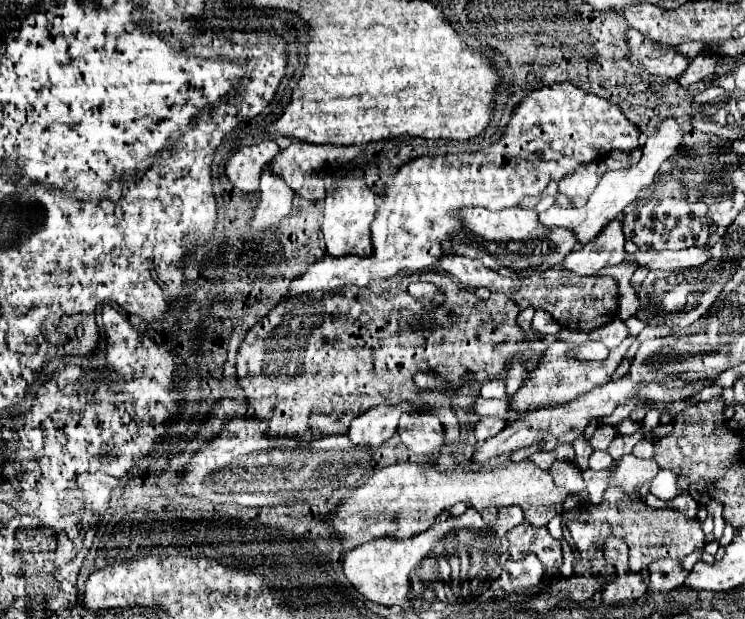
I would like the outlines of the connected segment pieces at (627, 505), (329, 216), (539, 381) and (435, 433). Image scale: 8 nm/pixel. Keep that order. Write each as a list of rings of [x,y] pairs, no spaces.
[[[608,490],[604,494],[604,500],[588,510],[584,514],[582,510],[570,510],[562,516],[562,522],[568,524],[574,545],[578,548],[580,558],[588,560],[590,558],[590,548],[598,550],[598,546],[604,542],[606,536],[616,536],[622,538],[628,544],[630,552],[630,570],[638,572],[648,568],[648,564],[660,560],[660,558],[678,558],[682,560],[684,556],[702,550],[706,546],[706,534],[700,526],[698,518],[688,518],[678,510],[656,510],[650,508],[644,502],[644,496],[638,492],[616,492]]]
[[[318,170],[316,174],[328,186],[328,194],[324,200],[324,222],[322,222],[326,252],[330,256],[346,256],[346,254],[368,256],[368,254],[372,254],[370,222],[376,216],[376,204],[374,204],[374,194],[368,188],[366,180],[358,178],[358,176],[328,174],[322,170]]]
[[[624,340],[618,348],[610,350],[608,358],[604,362],[578,362],[578,360],[570,360],[566,358],[566,352],[570,348],[574,348],[574,344],[564,344],[564,342],[554,342],[548,352],[544,354],[544,358],[540,360],[540,364],[528,372],[528,376],[524,378],[522,388],[510,396],[510,410],[514,412],[524,412],[530,408],[540,408],[540,406],[558,406],[558,404],[568,404],[576,398],[580,398],[582,394],[590,392],[592,388],[604,386],[608,384],[612,378],[612,372],[618,368],[618,364],[622,362],[626,350],[630,346],[630,340]]]
[[[402,414],[398,434],[408,450],[428,454],[442,446],[442,424],[432,414]]]

